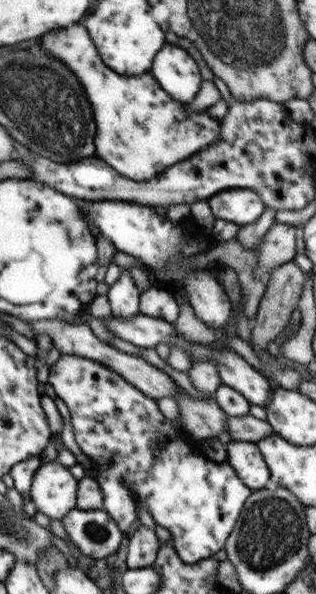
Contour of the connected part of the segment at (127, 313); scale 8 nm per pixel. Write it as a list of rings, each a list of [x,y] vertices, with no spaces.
[[[123,268],[119,279],[109,286],[107,297],[114,316],[131,318],[133,315],[140,314],[139,303],[142,301],[142,294],[136,288],[134,279],[126,268]]]

